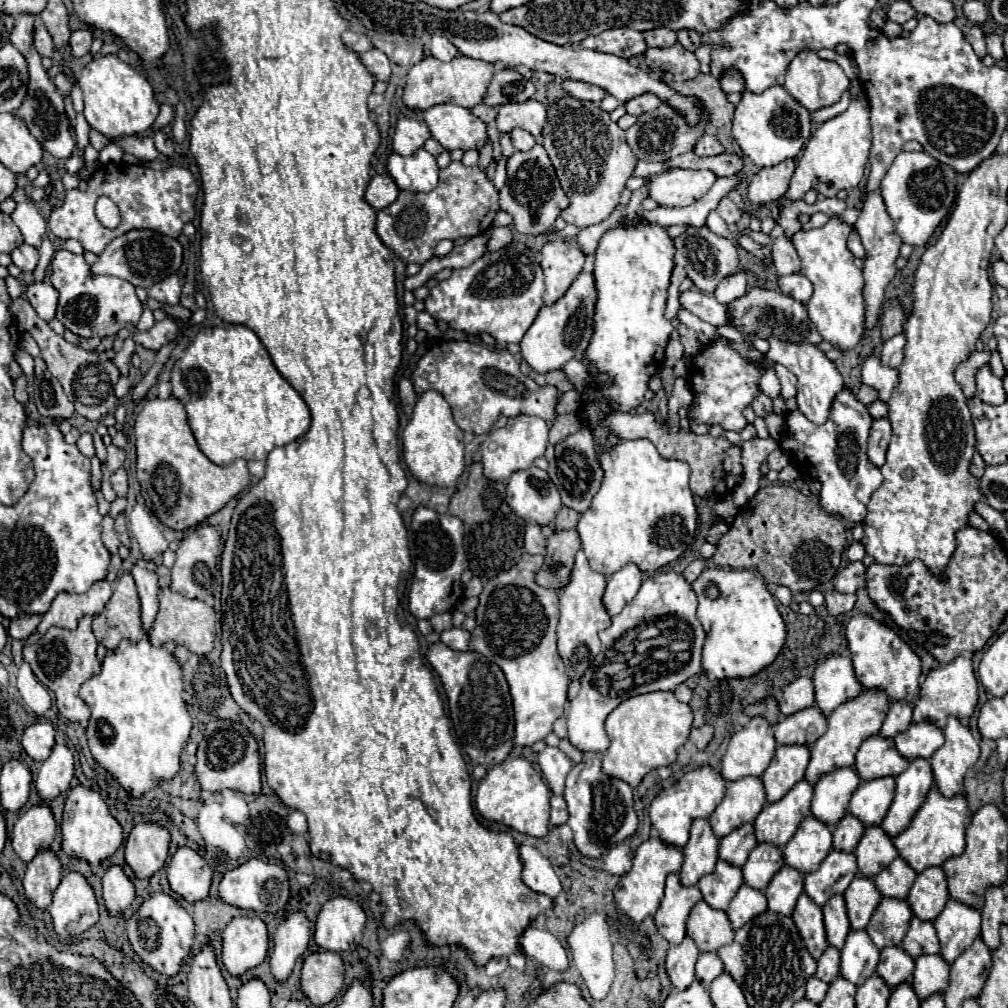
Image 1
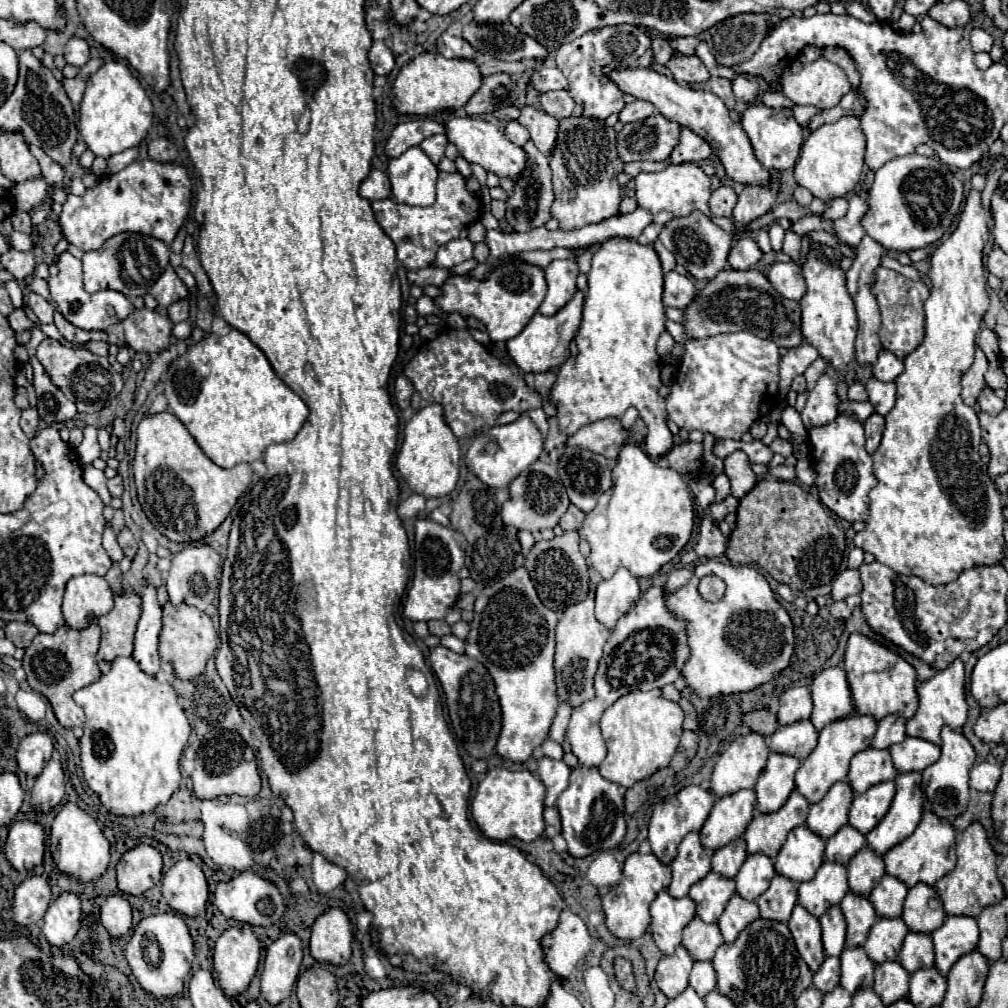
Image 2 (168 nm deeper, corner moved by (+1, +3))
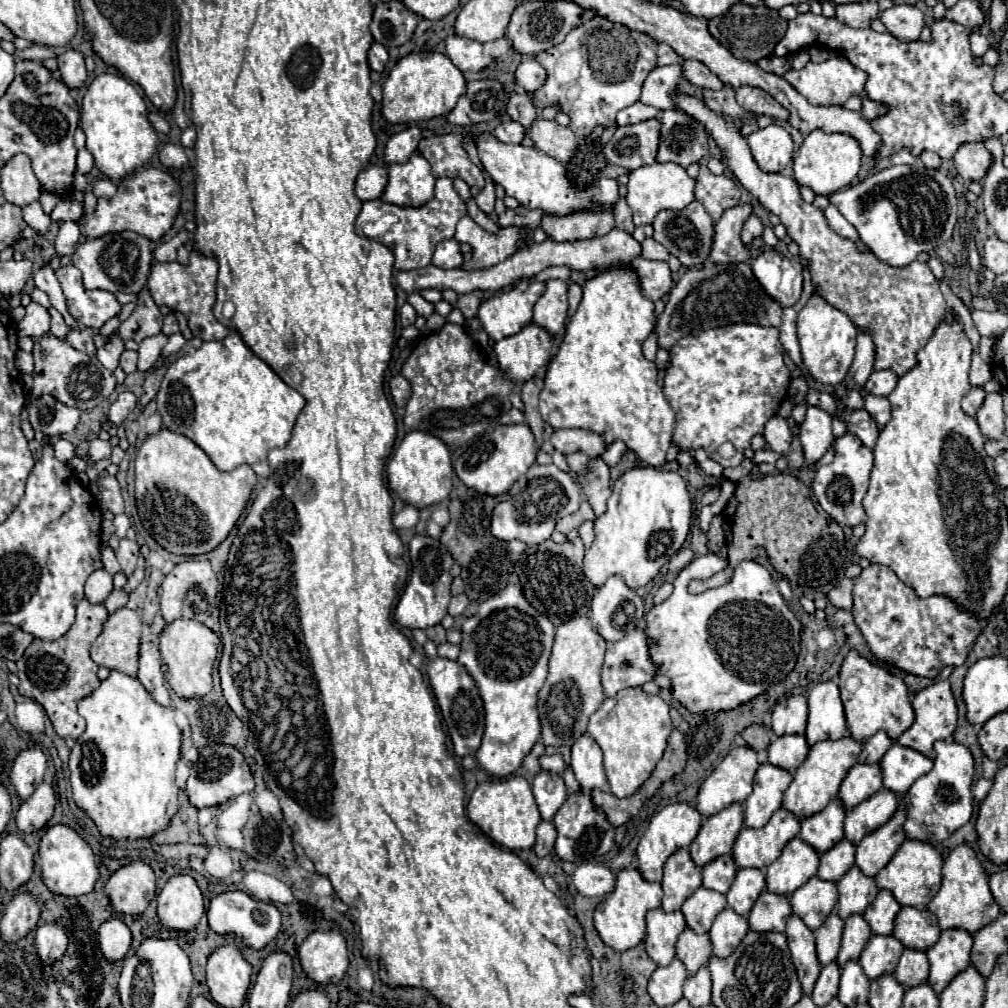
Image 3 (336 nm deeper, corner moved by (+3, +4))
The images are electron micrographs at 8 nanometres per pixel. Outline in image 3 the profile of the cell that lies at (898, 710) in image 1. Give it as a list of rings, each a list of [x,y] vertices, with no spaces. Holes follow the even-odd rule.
[[[879,730],[877,734],[873,734],[871,738],[867,738],[863,752],[859,754],[859,762],[879,762],[883,758],[883,754],[895,744],[893,738],[887,736],[887,732]]]

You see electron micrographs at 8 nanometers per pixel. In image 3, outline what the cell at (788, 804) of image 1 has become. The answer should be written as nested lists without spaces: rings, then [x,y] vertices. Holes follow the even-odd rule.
[[[779,808],[771,820],[763,826],[763,828],[743,828],[735,840],[735,846],[733,846],[733,858],[735,858],[735,864],[739,868],[747,868],[747,866],[769,866],[779,854],[781,850],[785,848],[785,844],[795,838],[799,834],[799,818],[789,812],[787,808]]]

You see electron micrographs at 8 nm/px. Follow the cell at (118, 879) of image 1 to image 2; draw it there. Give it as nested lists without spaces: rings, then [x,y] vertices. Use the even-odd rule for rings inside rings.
[[[113,895],[103,901],[101,923],[111,937],[125,937],[131,929],[131,907],[123,895]]]

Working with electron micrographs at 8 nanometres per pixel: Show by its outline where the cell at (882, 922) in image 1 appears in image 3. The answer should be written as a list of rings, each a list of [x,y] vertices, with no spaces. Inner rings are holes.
[[[871,936],[867,946],[863,948],[859,956],[859,964],[863,966],[865,974],[873,980],[879,978],[879,974],[891,974],[899,962],[899,956],[903,952],[903,944],[893,936]]]

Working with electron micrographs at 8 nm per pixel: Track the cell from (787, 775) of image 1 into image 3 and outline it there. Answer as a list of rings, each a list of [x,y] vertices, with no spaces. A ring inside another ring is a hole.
[[[761,764],[755,782],[753,792],[745,802],[745,826],[763,826],[767,818],[783,804],[783,794],[791,784],[793,774],[773,766],[773,764]]]

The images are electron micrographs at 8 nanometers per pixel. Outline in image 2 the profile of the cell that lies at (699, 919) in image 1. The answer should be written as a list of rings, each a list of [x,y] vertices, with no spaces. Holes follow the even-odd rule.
[[[693,917],[683,929],[683,947],[689,951],[693,961],[711,961],[715,949],[723,943],[717,923],[703,923],[699,917]]]

